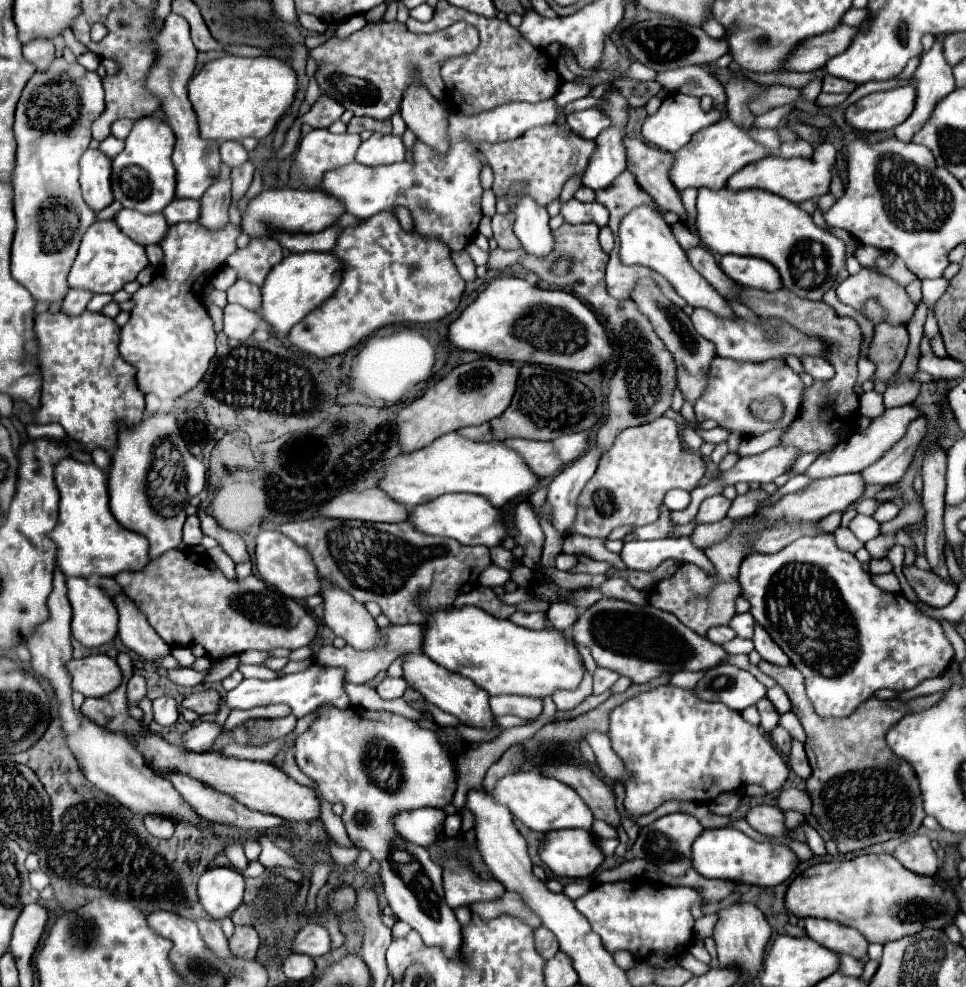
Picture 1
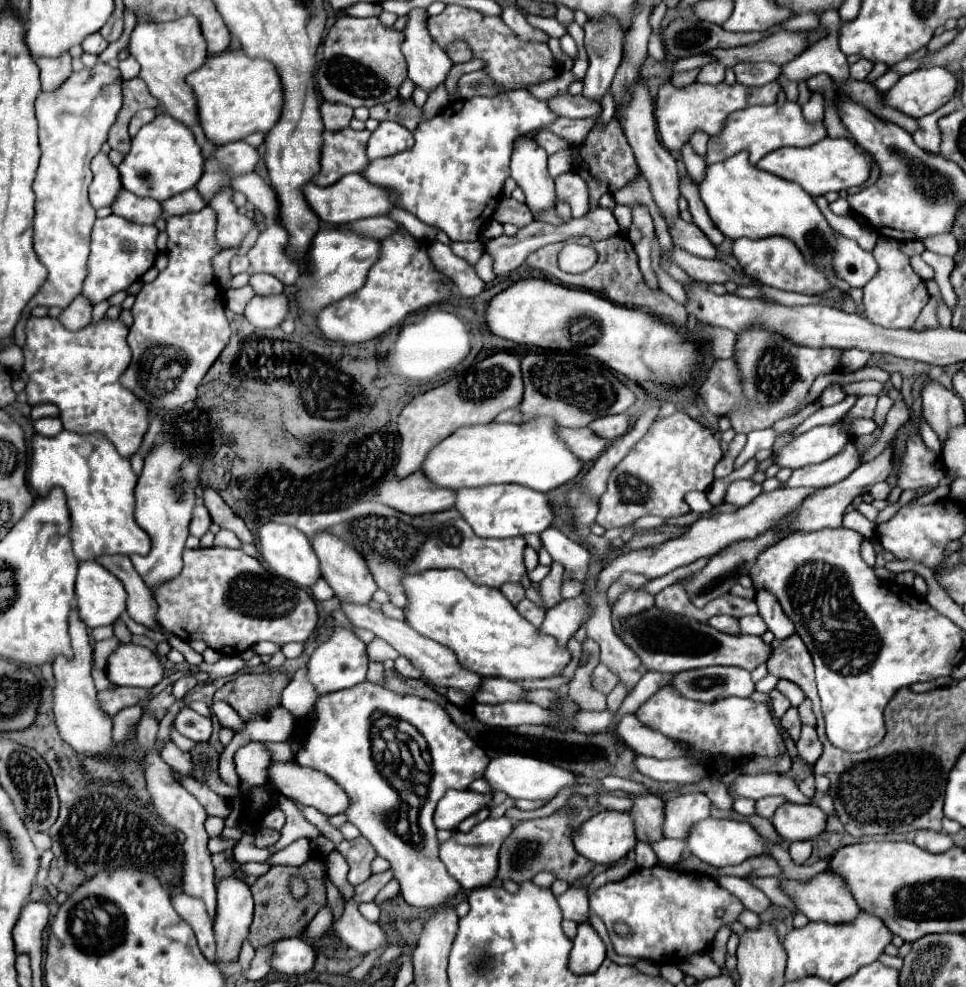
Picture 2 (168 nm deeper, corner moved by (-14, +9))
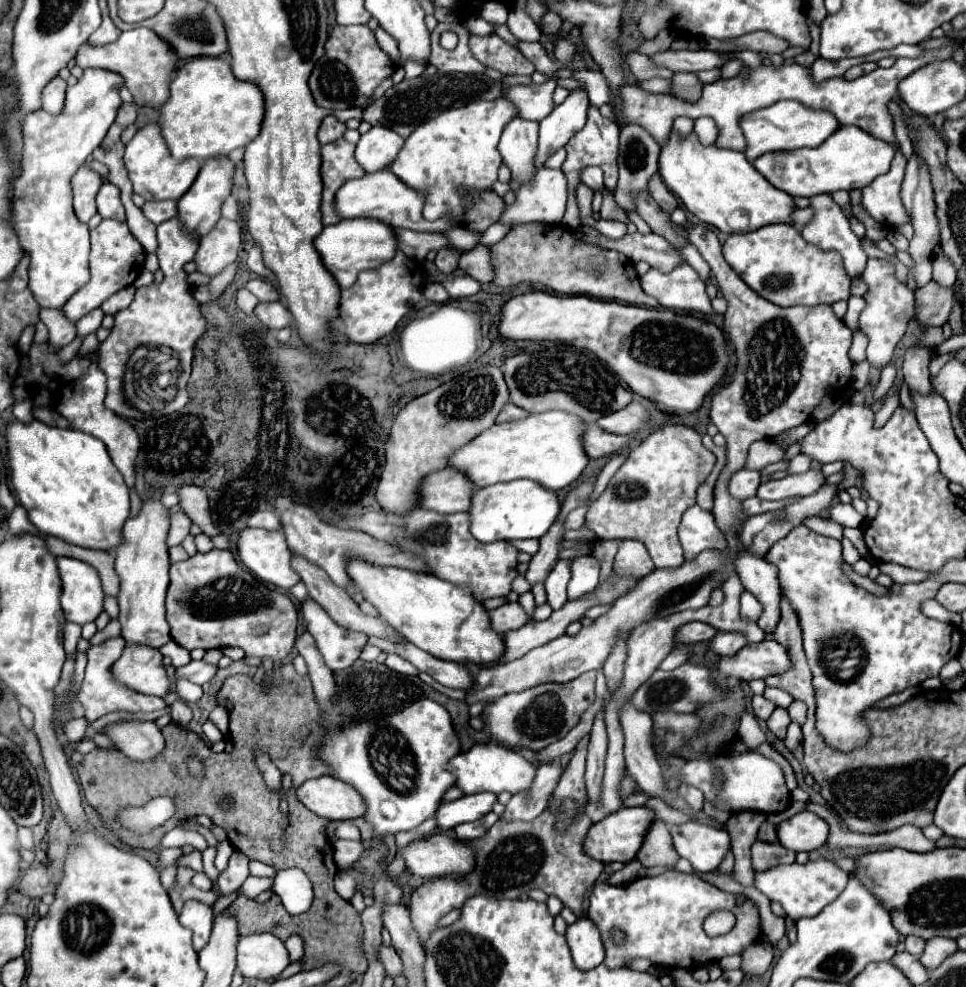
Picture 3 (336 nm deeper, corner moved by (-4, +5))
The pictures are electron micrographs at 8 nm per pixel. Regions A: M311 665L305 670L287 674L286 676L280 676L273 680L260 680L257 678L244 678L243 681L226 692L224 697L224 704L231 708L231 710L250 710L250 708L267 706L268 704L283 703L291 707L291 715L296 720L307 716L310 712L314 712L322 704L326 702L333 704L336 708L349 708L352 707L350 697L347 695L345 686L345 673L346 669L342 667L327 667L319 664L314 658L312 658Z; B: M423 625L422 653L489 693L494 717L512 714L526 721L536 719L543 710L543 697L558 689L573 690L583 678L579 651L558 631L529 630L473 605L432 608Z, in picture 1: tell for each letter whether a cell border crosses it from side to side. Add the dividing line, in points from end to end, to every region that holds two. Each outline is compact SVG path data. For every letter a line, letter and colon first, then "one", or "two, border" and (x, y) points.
A: one
B: two, border (490, 696), (497, 694), (519, 694), (536, 696), (540, 699)

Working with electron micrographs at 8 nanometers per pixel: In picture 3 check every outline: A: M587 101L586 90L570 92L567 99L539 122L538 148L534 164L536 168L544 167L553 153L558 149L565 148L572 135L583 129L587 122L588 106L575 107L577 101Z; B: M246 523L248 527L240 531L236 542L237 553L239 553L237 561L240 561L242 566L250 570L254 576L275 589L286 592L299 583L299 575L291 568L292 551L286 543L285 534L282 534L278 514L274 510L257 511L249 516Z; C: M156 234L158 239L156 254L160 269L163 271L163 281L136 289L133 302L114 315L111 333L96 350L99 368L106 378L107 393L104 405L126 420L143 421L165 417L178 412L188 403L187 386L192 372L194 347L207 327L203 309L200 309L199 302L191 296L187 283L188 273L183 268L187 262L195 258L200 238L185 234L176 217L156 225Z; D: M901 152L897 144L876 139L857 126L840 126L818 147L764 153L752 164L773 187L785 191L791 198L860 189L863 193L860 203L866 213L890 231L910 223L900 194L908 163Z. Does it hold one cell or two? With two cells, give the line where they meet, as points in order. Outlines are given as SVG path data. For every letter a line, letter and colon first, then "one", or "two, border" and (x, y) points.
A: one
B: two, border (248, 526), (265, 528), (281, 530)
C: one
D: two, border (897, 147), (887, 172), (877, 176), (861, 189)

